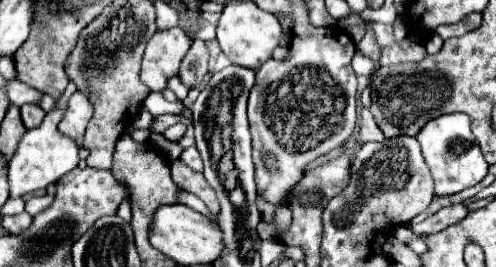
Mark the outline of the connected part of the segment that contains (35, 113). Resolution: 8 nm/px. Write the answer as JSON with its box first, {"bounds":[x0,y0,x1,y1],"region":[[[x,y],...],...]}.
{"bounds":[21,105,45,129],"region":[[[23,105],[21,107],[21,119],[27,129],[39,127],[39,121],[43,121],[43,115],[45,115],[45,111],[39,105]]]}

